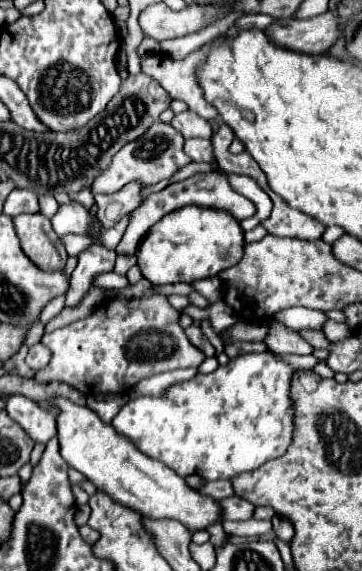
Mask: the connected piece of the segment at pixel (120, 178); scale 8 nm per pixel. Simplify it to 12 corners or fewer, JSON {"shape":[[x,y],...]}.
{"shape":[[155,121],[113,155],[91,193],[169,179],[191,163],[183,135]]}

